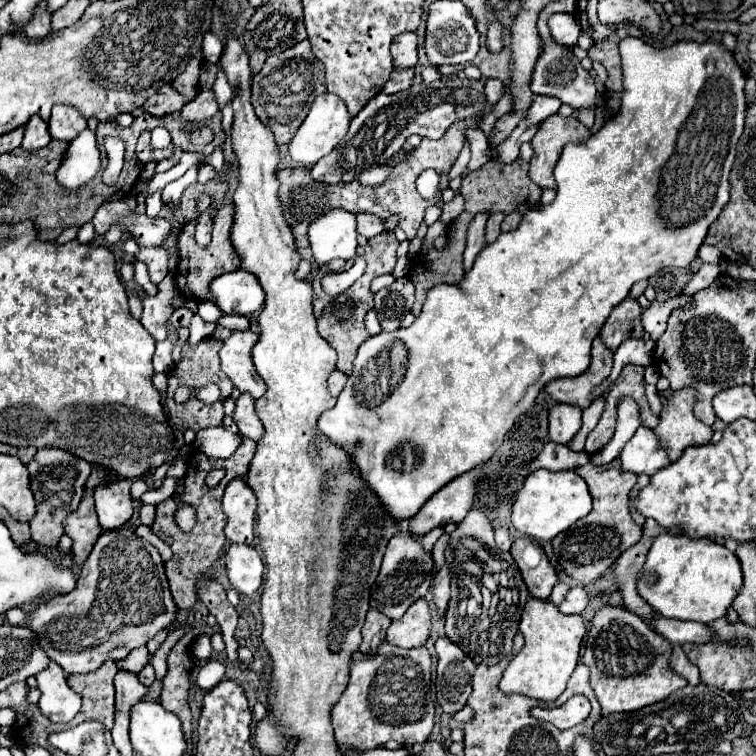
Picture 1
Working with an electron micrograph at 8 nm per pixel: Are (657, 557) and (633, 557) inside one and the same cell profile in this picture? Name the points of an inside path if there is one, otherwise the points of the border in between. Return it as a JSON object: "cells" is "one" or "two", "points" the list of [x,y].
{"cells":"two","points":[[657,615],[656,610],[638,592],[637,579],[644,567],[646,556],[654,540],[665,532]]}

